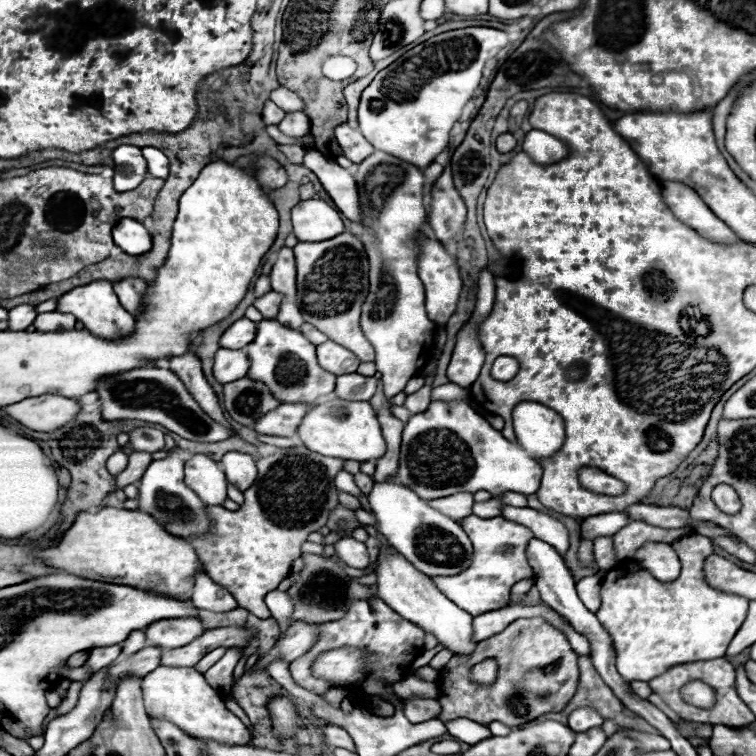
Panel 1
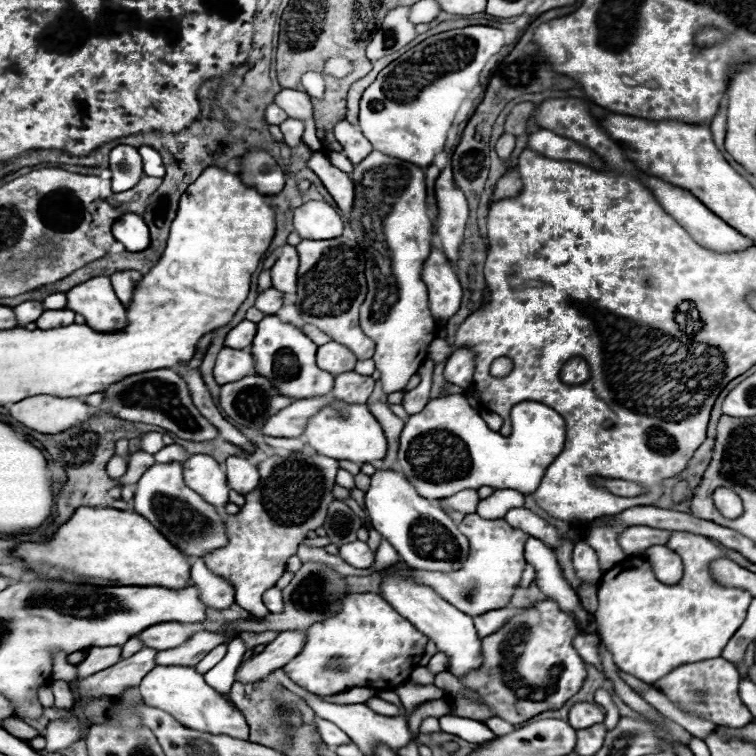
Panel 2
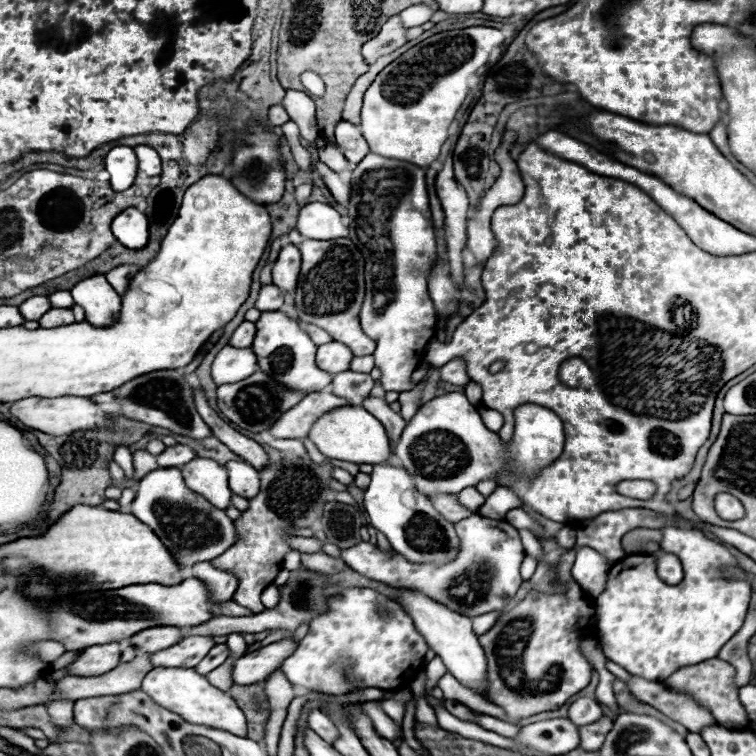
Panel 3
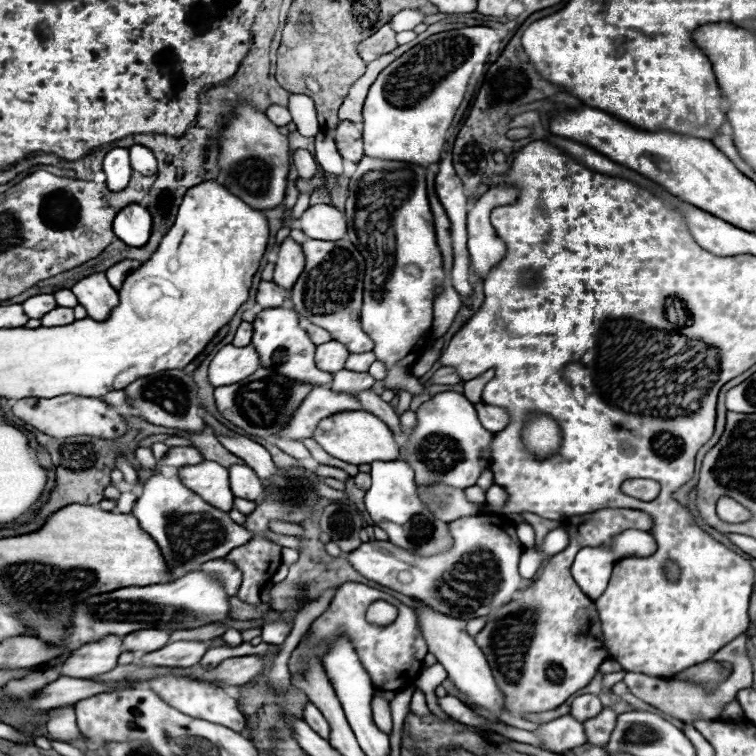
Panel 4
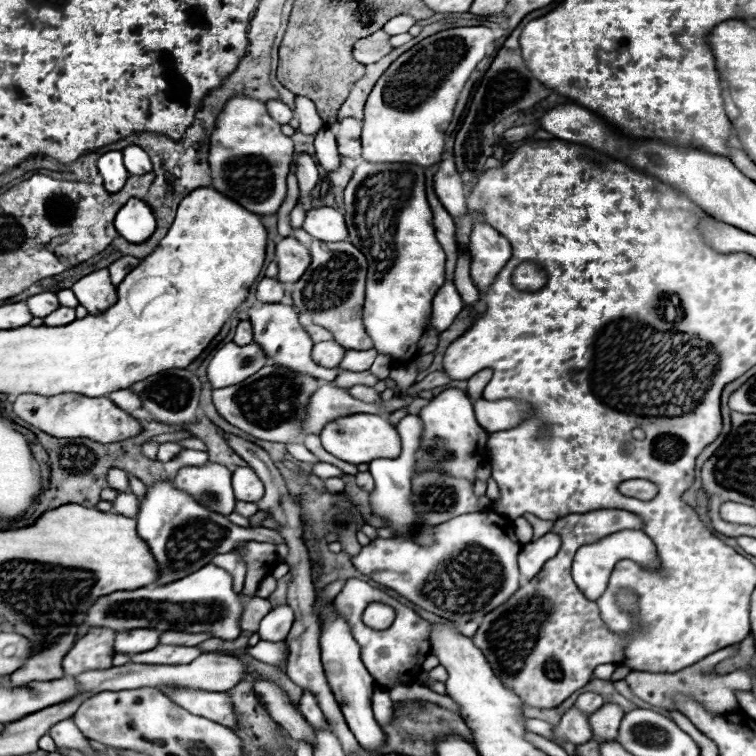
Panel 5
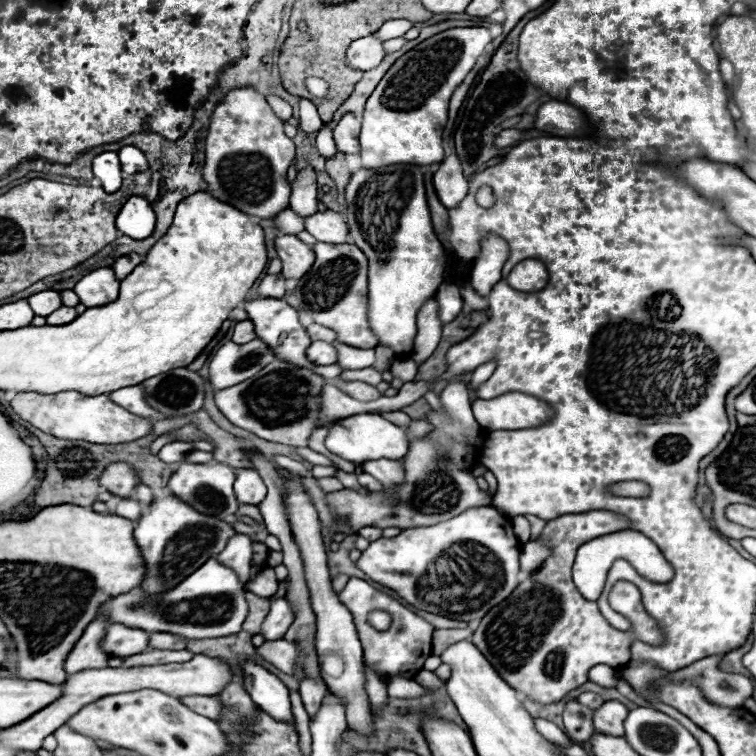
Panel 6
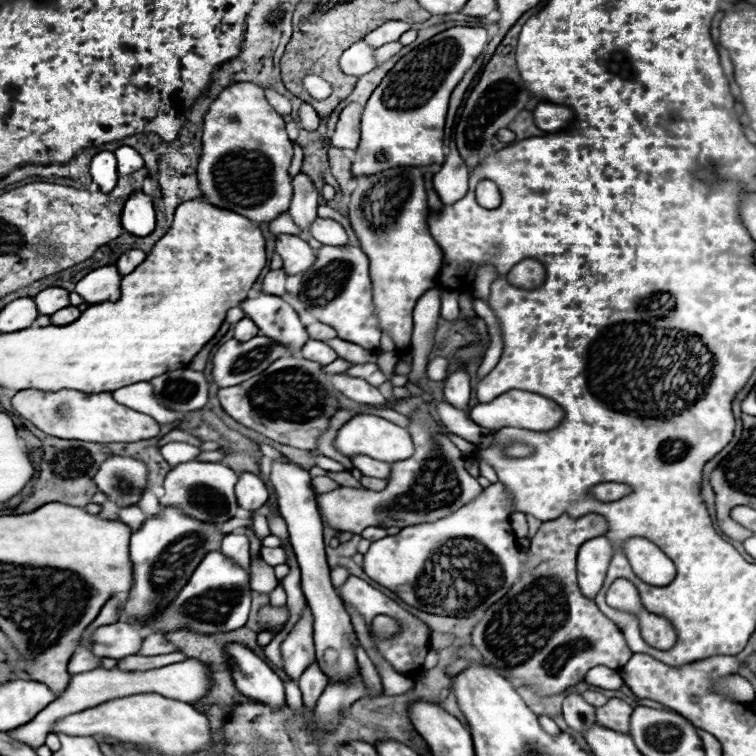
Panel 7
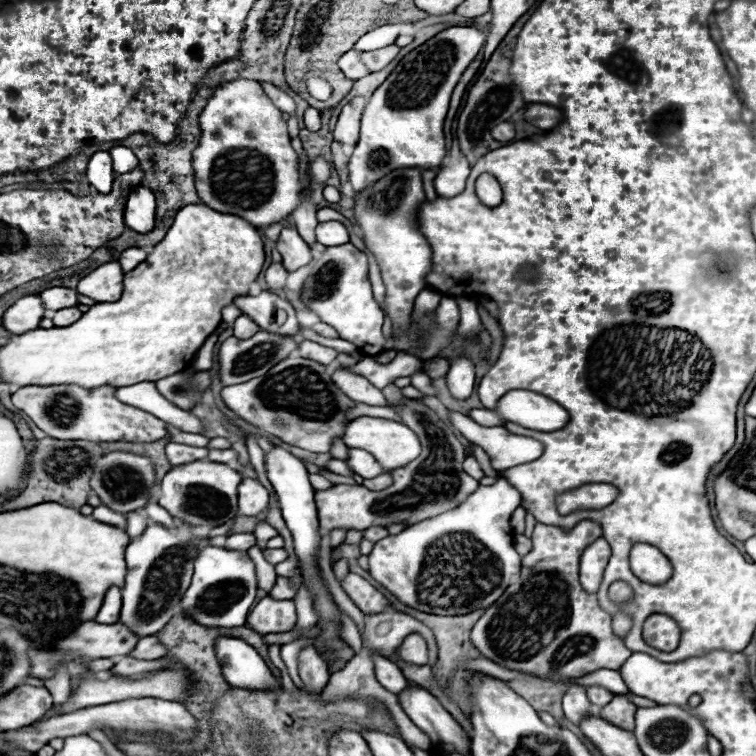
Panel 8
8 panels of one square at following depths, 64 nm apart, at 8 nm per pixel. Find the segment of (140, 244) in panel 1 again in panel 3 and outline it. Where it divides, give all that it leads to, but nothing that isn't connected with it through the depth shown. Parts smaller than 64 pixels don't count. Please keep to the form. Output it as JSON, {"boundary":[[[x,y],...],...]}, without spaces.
{"boundary":[[[128,208],[112,222],[112,232],[126,248],[144,248],[148,242],[148,218],[136,208]]]}

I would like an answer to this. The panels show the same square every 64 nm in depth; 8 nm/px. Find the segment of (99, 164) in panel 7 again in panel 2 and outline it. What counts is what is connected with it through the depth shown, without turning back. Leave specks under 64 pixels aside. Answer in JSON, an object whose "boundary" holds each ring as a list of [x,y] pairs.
{"boundary":[[[120,144],[110,152],[110,170],[112,170],[112,188],[114,192],[124,192],[134,188],[138,180],[144,176],[142,156],[138,148]]]}

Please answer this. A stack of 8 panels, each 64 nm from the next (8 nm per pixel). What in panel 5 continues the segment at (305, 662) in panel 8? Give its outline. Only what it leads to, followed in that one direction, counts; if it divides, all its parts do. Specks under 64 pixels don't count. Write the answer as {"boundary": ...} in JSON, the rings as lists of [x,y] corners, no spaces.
{"boundary":[[[304,690],[304,696],[302,696],[302,700],[300,700],[300,712],[302,712],[302,716],[312,724],[312,728],[324,728],[324,726],[326,726],[324,714],[322,714],[322,710],[318,708],[316,698],[314,698],[308,690]]]}

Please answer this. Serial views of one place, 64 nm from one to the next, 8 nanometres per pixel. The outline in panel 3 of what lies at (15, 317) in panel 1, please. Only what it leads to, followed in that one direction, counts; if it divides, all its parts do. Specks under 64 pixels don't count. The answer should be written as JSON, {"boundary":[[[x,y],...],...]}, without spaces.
{"boundary":[[[34,296],[20,304],[20,314],[24,320],[40,320],[44,312],[50,310],[50,302],[46,296]]]}

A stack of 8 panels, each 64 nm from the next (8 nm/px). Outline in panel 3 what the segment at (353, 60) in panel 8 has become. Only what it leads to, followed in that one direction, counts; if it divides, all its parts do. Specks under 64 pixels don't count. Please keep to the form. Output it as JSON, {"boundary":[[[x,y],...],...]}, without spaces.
{"boundary":[[[394,14],[386,20],[386,24],[382,26],[382,30],[378,32],[378,36],[374,36],[370,42],[364,44],[362,48],[362,54],[366,58],[368,64],[376,62],[380,56],[386,56],[394,50],[398,50],[400,46],[404,46],[408,42],[406,38],[406,30],[402,26],[402,20],[400,20],[400,14]]]}

